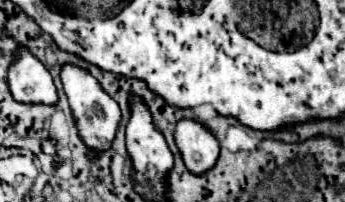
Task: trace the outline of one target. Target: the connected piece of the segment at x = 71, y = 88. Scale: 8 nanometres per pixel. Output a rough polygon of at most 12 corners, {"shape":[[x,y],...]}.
{"shape":[[89,70],[61,82],[91,150],[111,146],[121,110]]}

